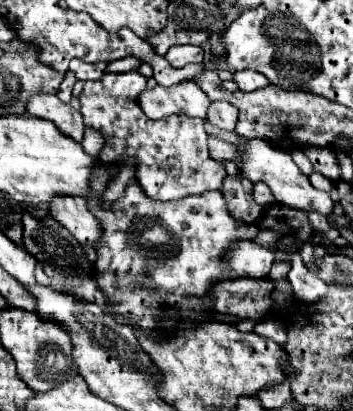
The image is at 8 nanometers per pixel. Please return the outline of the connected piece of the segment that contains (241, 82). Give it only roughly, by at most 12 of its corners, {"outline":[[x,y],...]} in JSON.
{"outline":[[234,72],[242,92],[266,88],[270,82],[260,72]]}

